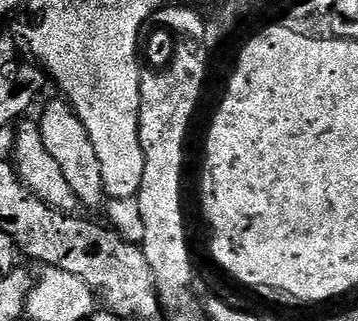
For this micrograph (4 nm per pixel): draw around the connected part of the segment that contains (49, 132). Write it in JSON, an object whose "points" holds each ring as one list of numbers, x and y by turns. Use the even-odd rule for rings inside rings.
{"points":[[58,98,50,102,38,118,39,135,46,151,62,170,62,175,69,183,77,202,90,209,100,208,105,204,107,193,102,183,102,167,95,154,94,145,90,142,89,132,83,127,72,106,67,101]]}

